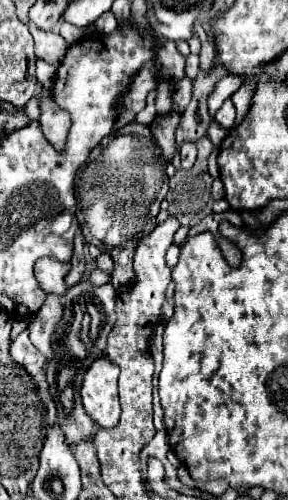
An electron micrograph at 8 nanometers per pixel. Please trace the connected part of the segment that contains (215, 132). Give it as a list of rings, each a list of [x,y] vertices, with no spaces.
[[[213,121],[213,123],[209,125],[209,129],[207,129],[207,133],[205,133],[205,135],[211,139],[211,143],[213,143],[215,147],[219,147],[219,145],[223,143],[223,139],[227,137],[227,133],[229,133],[227,129],[221,129],[221,127],[219,127],[219,123],[217,123],[217,121]]]

